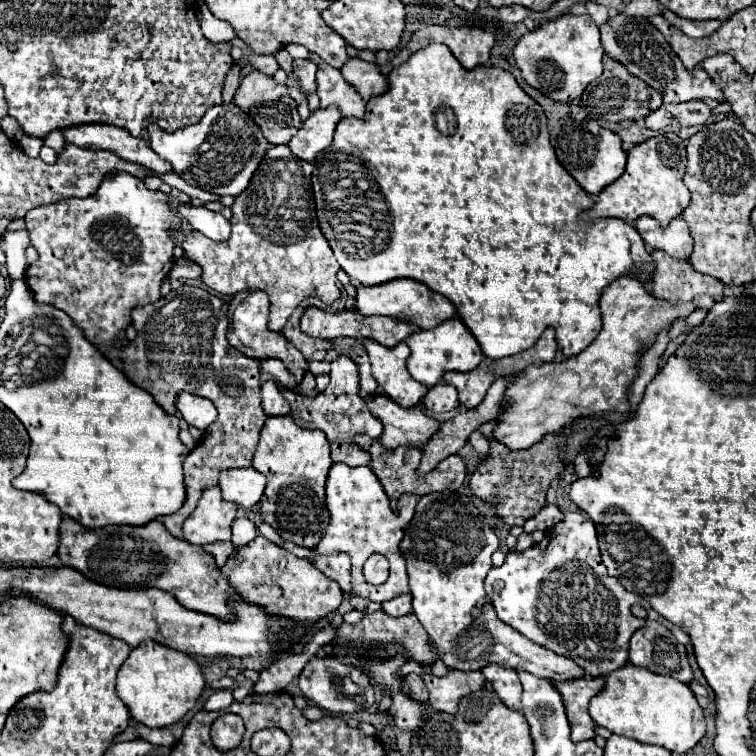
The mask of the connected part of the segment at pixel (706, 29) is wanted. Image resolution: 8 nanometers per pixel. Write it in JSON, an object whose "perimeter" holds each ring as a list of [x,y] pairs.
{"perimeter":[[[665,9],[663,11],[663,17],[677,29],[681,29],[685,35],[689,37],[707,37],[711,35],[715,29],[719,29],[721,21],[719,19],[709,19],[709,21],[689,21],[689,19],[683,19],[679,15],[675,15],[673,11]]]}

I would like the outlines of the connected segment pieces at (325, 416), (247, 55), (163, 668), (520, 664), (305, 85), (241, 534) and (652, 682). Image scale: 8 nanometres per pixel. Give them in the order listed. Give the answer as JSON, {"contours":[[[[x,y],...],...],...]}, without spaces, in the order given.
{"contours":[[[[341,355],[331,363],[331,381],[325,391],[321,391],[315,397],[305,397],[289,389],[281,389],[283,397],[291,403],[291,417],[299,427],[307,429],[321,429],[325,431],[329,443],[331,443],[331,459],[341,461],[347,465],[367,465],[371,461],[369,453],[361,447],[353,445],[355,433],[367,433],[369,437],[379,437],[383,431],[383,425],[377,417],[371,415],[365,401],[359,395],[359,367],[353,363],[353,359]]],[[[235,37],[231,43],[233,43],[233,47],[241,49],[239,63],[249,65],[249,67],[253,67],[253,69],[257,69],[257,71],[261,71],[265,75],[275,75],[275,71],[279,69],[279,65],[277,65],[277,61],[275,61],[273,55],[257,55],[257,53],[249,51],[249,47],[239,37]]],[[[143,641],[135,647],[117,673],[117,693],[129,707],[131,717],[151,729],[169,727],[181,721],[183,715],[193,709],[203,689],[205,677],[199,663],[187,653],[173,651],[155,641]]],[[[447,489],[419,499],[415,517],[401,541],[401,553],[407,561],[413,613],[437,645],[441,661],[459,671],[477,671],[485,665],[499,663],[525,669],[543,679],[567,681],[583,677],[585,671],[571,659],[535,645],[497,619],[483,589],[485,575],[491,569],[491,555],[497,547],[497,535],[467,495]]],[[[295,59],[295,61],[293,61],[293,71],[295,71],[295,75],[297,75],[299,81],[301,81],[301,91],[303,91],[303,95],[315,91],[315,87],[317,87],[317,79],[315,79],[317,65],[315,65],[315,63],[311,63],[309,59]]],[[[239,517],[233,521],[233,547],[235,549],[241,549],[245,547],[251,539],[257,537],[257,527],[247,519],[247,517]]],[[[625,665],[605,677],[605,687],[589,701],[591,719],[615,735],[687,753],[705,735],[705,715],[689,685],[655,675],[645,667]]]]}

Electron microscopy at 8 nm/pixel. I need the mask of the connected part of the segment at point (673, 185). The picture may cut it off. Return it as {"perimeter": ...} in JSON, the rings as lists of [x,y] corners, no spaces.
{"perimeter":[[[663,133],[643,143],[637,143],[627,153],[625,173],[615,183],[605,187],[605,191],[601,191],[601,195],[595,199],[593,209],[583,213],[581,217],[589,221],[617,217],[627,223],[633,223],[641,215],[651,215],[663,227],[667,227],[669,221],[679,217],[681,211],[691,201],[691,193],[683,183],[685,165],[687,165],[685,141],[675,133]]]}

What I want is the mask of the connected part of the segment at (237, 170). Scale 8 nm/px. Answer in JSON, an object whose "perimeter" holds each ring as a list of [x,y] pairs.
{"perimeter":[[[221,103],[211,107],[203,119],[195,125],[167,133],[161,127],[149,125],[149,145],[165,161],[171,163],[173,171],[179,173],[189,185],[215,195],[237,197],[251,179],[251,173],[257,169],[261,155],[265,155],[269,143],[261,135],[253,119],[241,109],[231,109],[231,103]]]}

